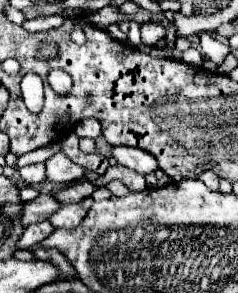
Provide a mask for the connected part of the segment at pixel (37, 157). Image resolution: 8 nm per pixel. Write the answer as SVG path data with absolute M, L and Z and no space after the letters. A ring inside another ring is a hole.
M57 141L57 145L45 145L45 149L33 149L25 155L21 155L21 159L17 161L17 167L25 167L31 163L43 163L55 151L61 151L61 141Z

